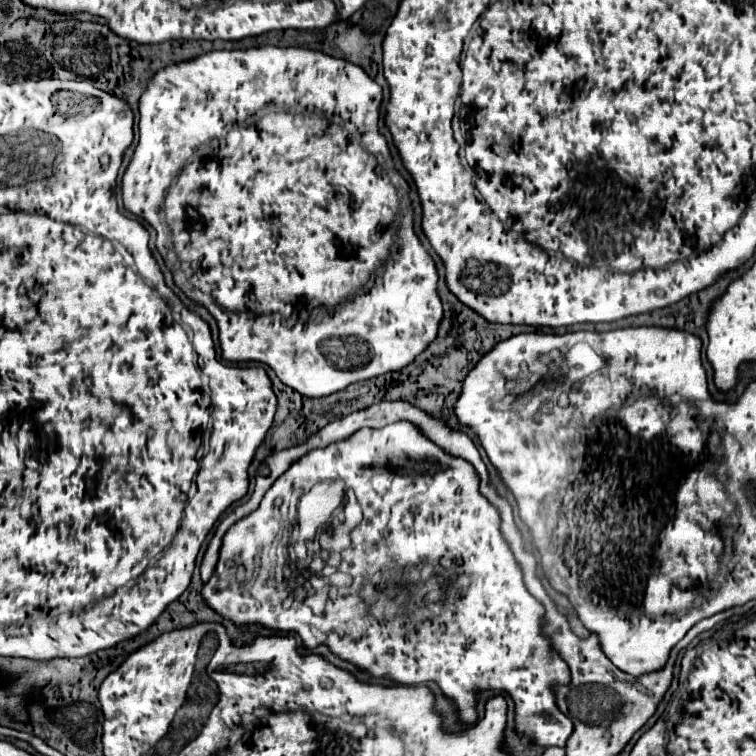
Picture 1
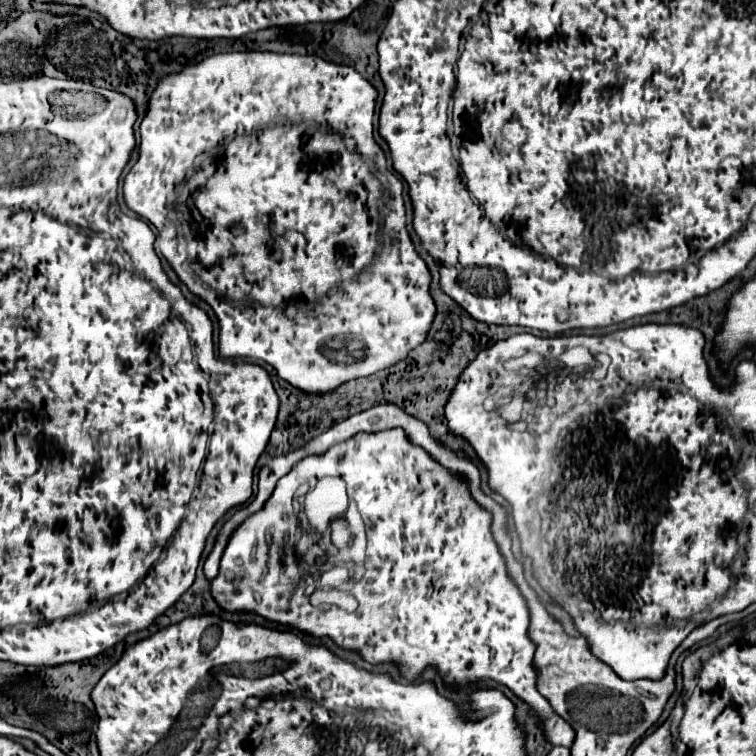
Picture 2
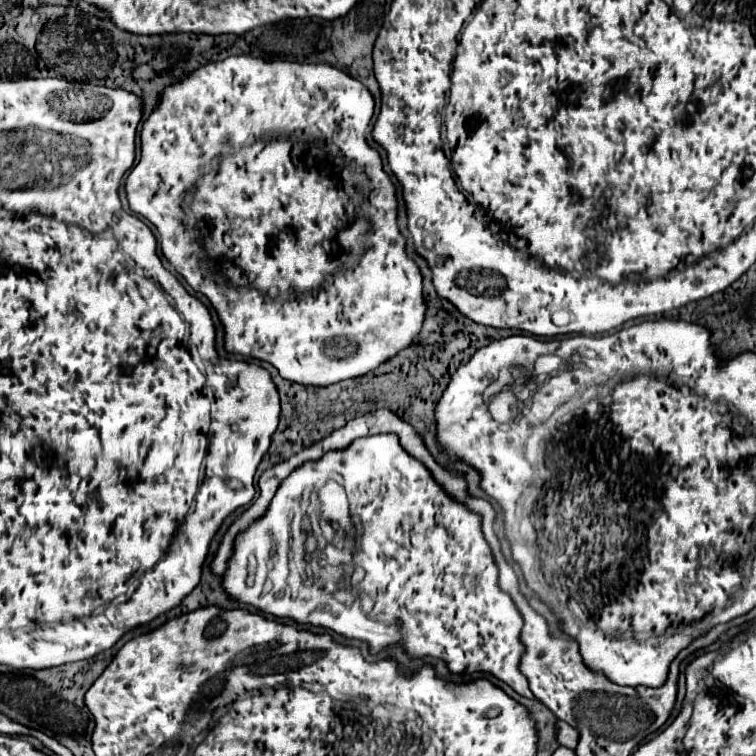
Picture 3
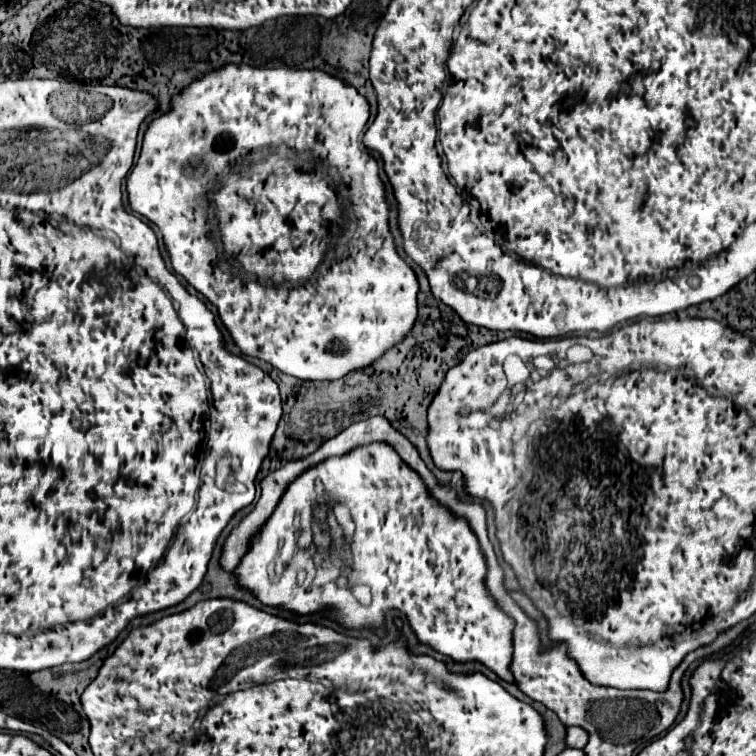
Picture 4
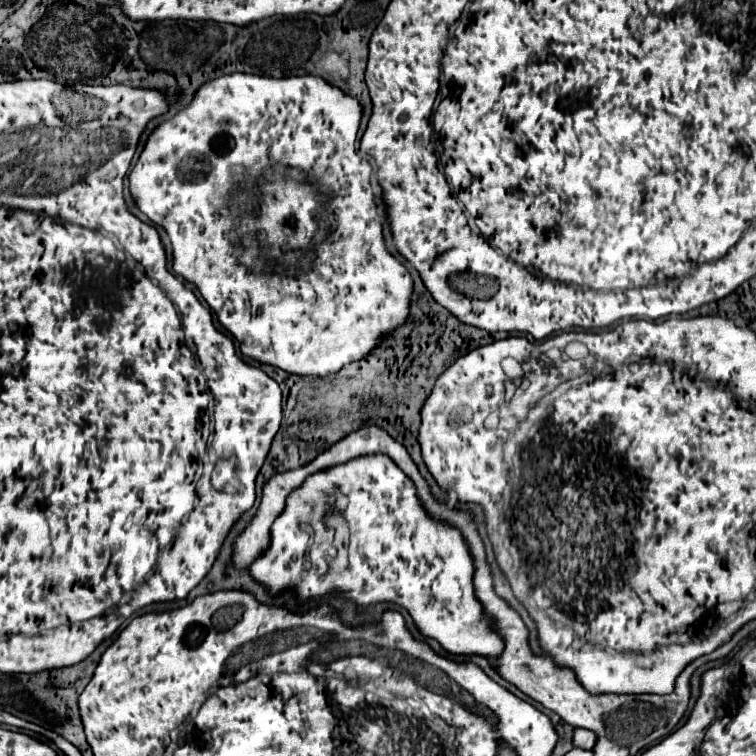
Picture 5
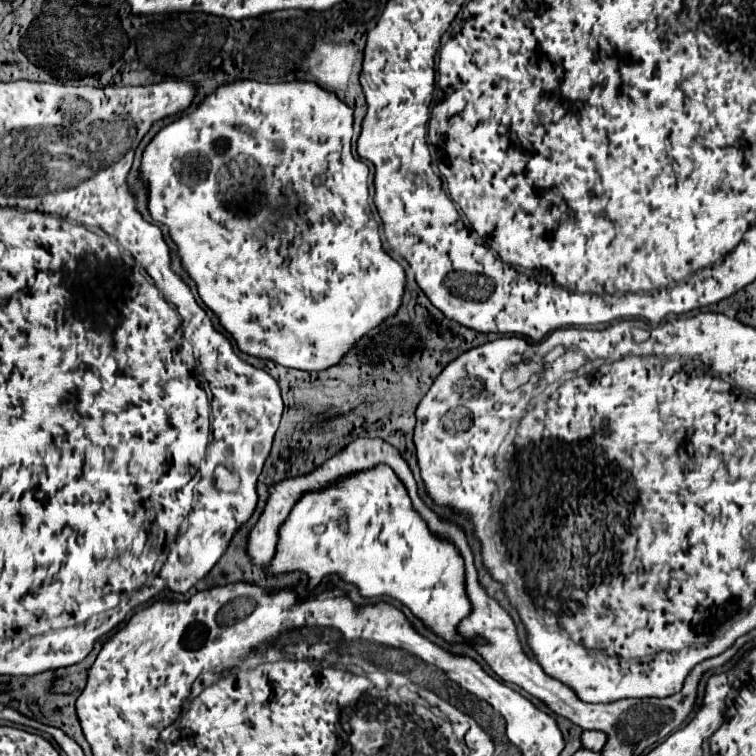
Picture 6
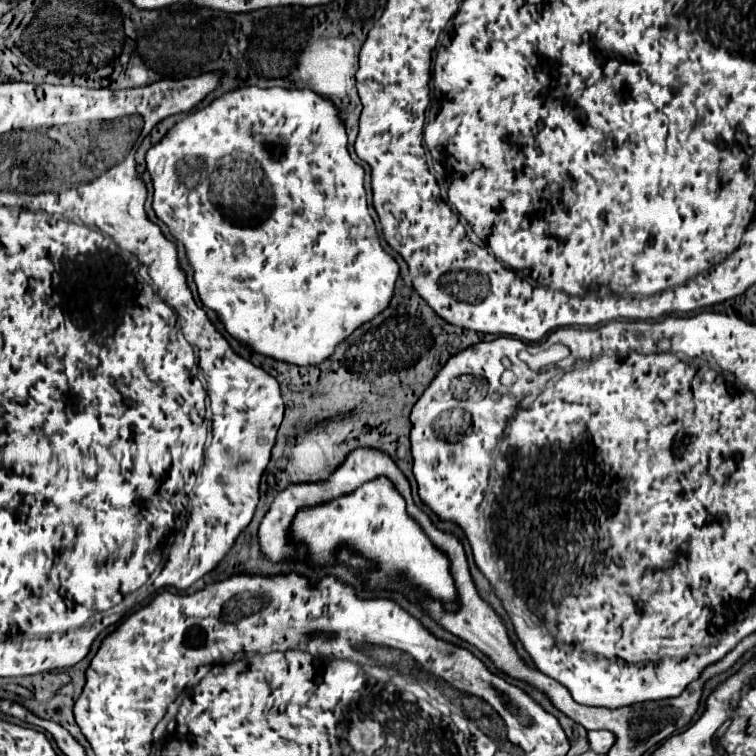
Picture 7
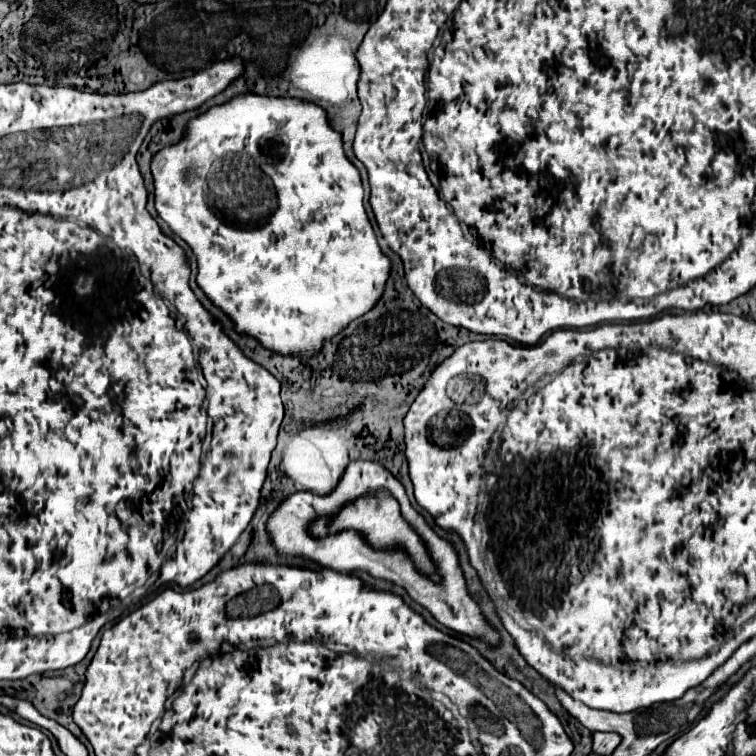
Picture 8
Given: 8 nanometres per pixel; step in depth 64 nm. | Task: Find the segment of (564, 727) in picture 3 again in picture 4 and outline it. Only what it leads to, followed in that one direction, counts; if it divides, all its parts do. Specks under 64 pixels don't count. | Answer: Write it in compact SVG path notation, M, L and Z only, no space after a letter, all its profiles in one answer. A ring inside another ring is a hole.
M566 726L566 746L570 748L584 748L588 742L588 734L584 728L570 728Z

